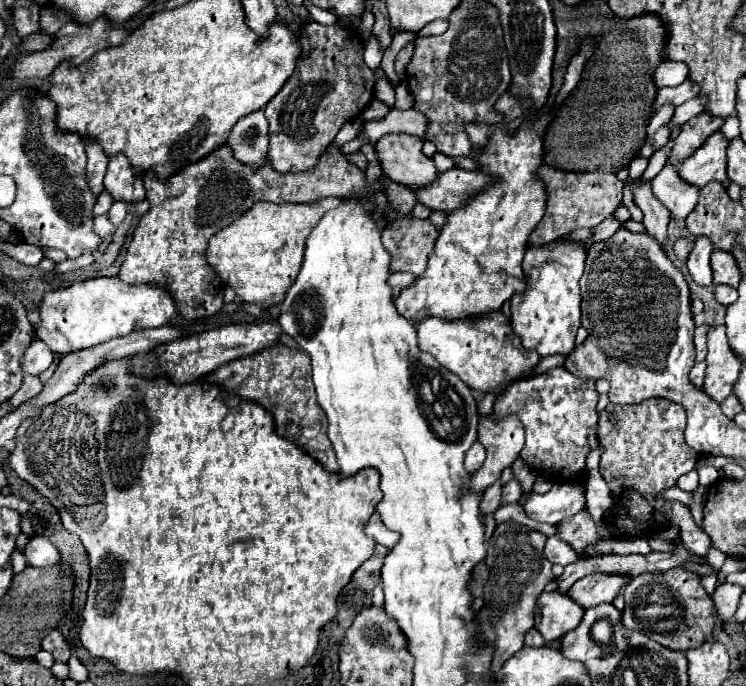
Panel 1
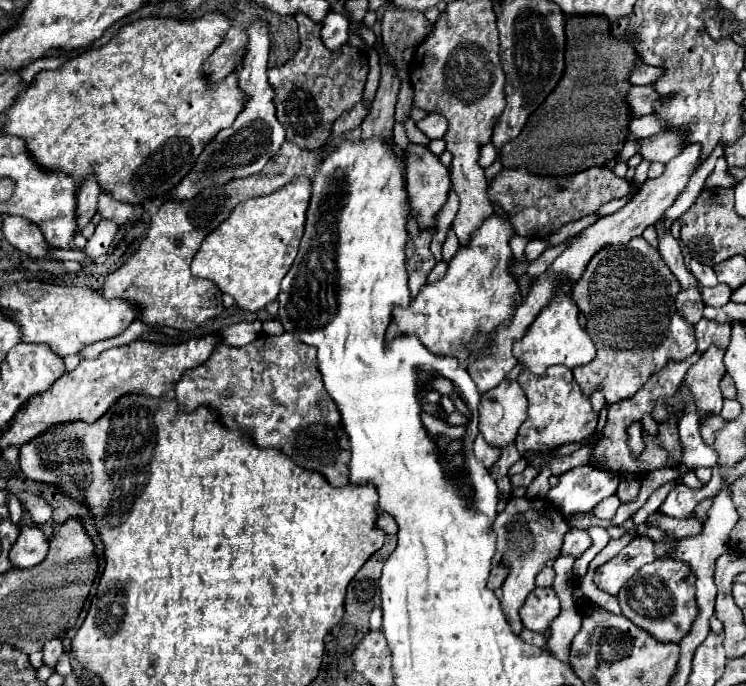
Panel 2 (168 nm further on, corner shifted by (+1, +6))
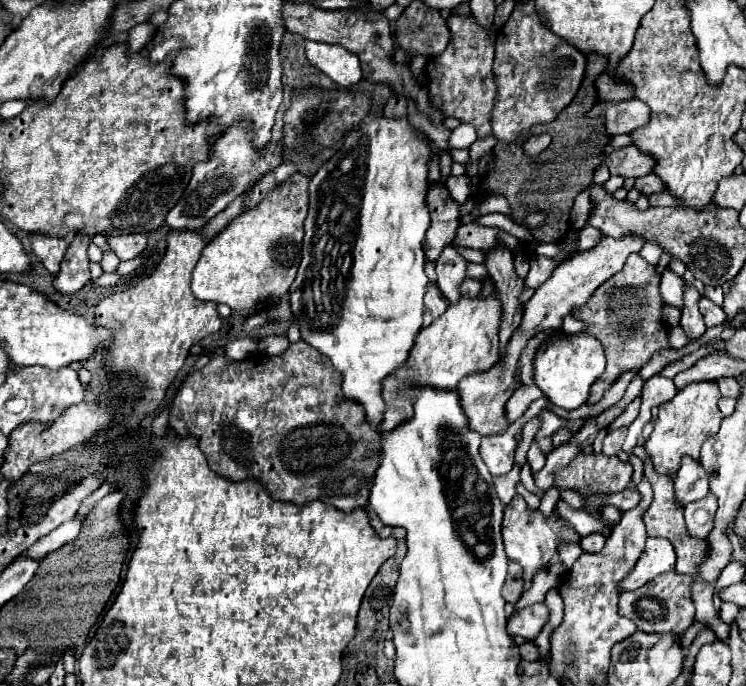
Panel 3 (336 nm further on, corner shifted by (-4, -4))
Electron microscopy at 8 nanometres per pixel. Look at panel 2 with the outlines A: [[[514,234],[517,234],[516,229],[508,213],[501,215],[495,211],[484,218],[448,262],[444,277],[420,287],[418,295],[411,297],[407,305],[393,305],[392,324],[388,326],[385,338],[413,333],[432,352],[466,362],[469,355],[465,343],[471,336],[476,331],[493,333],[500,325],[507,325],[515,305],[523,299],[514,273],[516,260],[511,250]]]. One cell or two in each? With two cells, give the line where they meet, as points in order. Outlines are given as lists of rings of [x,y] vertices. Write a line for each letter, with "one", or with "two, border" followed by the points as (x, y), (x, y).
A: one

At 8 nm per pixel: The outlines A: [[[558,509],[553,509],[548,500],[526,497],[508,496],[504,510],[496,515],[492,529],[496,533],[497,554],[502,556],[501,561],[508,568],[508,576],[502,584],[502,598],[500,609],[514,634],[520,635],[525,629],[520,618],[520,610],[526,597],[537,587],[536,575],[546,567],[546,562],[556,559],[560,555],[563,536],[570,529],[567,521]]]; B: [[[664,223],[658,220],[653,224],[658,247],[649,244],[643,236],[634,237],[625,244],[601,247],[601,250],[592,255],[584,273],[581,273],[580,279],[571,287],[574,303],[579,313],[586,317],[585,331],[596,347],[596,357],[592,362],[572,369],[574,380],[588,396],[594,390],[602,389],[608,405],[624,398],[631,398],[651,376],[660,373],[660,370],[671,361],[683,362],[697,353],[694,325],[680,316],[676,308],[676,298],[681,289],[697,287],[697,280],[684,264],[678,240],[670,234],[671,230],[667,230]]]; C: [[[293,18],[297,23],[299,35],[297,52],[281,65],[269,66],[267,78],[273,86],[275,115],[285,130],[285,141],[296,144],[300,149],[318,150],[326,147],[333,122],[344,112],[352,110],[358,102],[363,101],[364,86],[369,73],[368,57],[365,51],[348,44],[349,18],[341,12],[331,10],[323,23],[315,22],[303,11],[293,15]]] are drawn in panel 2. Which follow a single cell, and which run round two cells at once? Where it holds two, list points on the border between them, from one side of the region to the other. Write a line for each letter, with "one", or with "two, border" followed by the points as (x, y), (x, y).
A: one
B: two, border (657, 247), (656, 249), (661, 259), (671, 270), (681, 288)
C: two, border (322, 23), (320, 35), (328, 46), (336, 48), (347, 43)

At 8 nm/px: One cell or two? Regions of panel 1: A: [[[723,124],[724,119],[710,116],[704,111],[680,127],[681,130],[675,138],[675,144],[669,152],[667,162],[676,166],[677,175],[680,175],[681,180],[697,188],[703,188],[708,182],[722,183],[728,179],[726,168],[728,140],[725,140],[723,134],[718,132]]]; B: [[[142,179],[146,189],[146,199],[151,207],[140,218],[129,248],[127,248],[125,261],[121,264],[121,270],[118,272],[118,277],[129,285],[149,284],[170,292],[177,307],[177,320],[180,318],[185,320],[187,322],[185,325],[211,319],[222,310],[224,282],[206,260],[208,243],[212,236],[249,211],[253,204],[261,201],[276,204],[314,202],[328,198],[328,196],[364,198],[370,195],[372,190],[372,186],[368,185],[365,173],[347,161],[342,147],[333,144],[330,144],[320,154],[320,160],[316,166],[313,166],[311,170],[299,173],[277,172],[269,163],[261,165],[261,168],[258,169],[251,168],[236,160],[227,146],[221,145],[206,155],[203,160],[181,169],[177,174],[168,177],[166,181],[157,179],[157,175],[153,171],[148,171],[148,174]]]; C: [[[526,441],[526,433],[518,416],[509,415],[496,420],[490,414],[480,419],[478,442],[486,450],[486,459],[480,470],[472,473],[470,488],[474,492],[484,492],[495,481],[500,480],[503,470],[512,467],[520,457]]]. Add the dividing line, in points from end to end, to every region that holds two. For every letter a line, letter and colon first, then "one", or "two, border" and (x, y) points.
A: two, border (717, 132), (711, 133), (677, 168)
B: one
C: one

